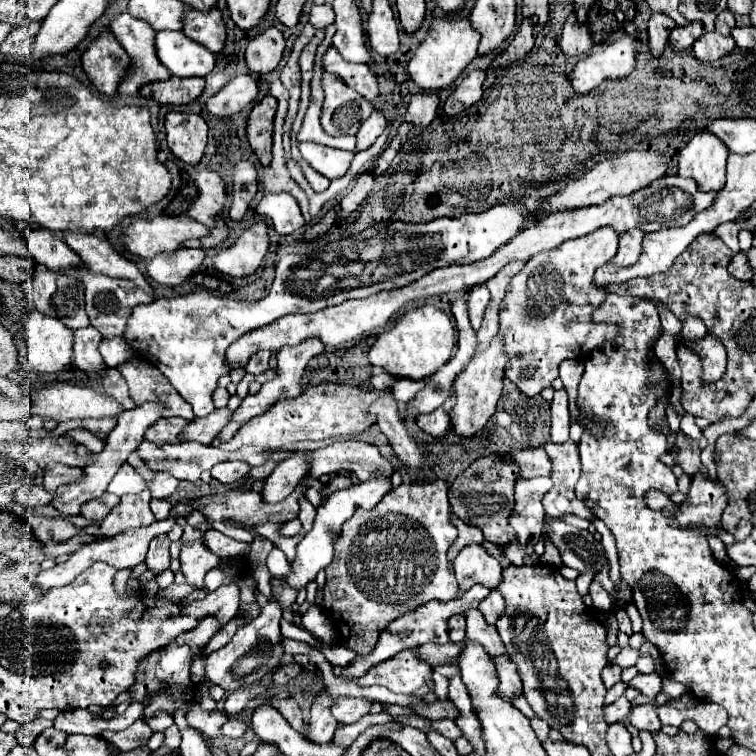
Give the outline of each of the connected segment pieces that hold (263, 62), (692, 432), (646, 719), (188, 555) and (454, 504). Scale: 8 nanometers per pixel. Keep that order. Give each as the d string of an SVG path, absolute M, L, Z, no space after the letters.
M267 27L263 33L253 37L245 49L245 63L255 73L273 71L283 55L285 39L277 27Z
M685 415L685 417L681 419L681 431L683 431L687 437L691 437L691 439L697 439L697 441L703 437L701 429L695 425L695 419L693 419L691 415Z
M665 693L657 695L655 703L645 703L645 705L637 705L633 707L631 715L629 715L629 723L639 729L639 731L649 731L649 733L657 733L661 729L661 721L655 713L655 705L663 705L663 699L669 699Z
M197 539L189 545L181 547L181 571L185 573L185 579L189 585L203 589L203 577L209 569L215 569L221 563L221 557L217 557L203 539Z
M487 453L479 459L475 459L449 487L449 503L451 511L463 519L465 523L471 523L479 527L487 541L495 543L497 547L505 547L509 543L515 543L515 531L509 527L509 515L515 507L513 499L513 487L519 479L519 465L515 461L507 461L501 453Z

